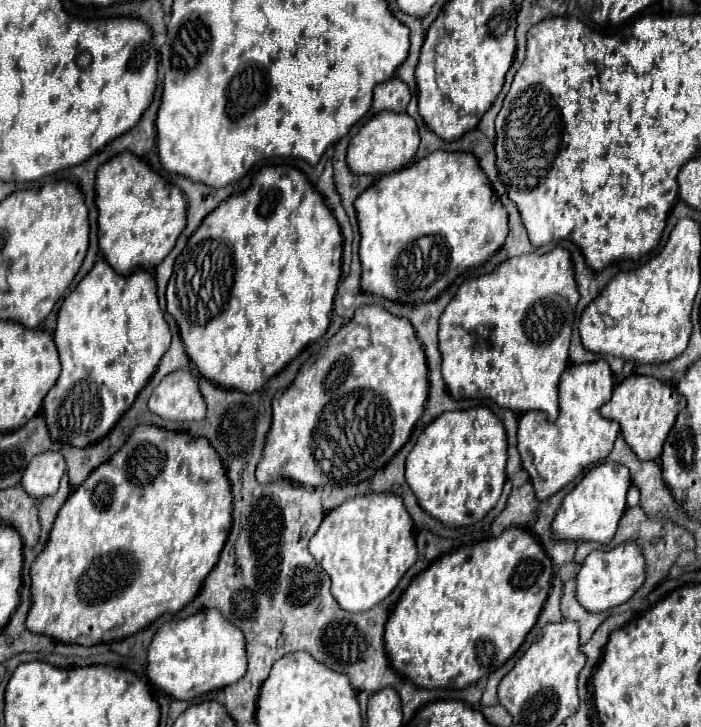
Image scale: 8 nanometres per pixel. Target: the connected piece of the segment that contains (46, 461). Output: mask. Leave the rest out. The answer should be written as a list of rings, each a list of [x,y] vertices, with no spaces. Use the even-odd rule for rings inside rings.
[[[43,452],[37,454],[27,464],[25,474],[21,478],[21,486],[29,496],[41,500],[57,492],[63,472],[65,472],[63,456],[57,452]]]

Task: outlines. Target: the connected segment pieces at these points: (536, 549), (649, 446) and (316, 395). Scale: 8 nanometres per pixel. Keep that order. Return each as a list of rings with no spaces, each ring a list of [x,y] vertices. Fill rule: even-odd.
[[[509,528],[497,538],[437,558],[413,578],[385,624],[385,652],[393,670],[419,688],[467,688],[489,676],[519,650],[535,626],[551,588],[551,576],[551,558],[539,540],[523,528]]]
[[[633,374],[613,390],[613,398],[601,408],[601,414],[607,420],[619,422],[623,438],[627,440],[627,444],[639,460],[655,460],[661,456],[667,434],[673,428],[675,418],[679,414],[677,402],[677,390],[671,384],[663,384],[661,380],[653,380],[651,376]]]
[[[361,306],[355,316],[305,364],[295,380],[273,398],[273,422],[257,464],[259,484],[289,480],[301,486],[345,486],[369,480],[409,440],[427,400],[427,360],[407,318],[393,316],[381,306]],[[373,402],[373,412],[367,412]]]

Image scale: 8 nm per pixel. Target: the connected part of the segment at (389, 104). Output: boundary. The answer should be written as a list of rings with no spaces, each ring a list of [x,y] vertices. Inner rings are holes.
[[[391,78],[391,80],[375,86],[373,110],[375,112],[381,112],[381,110],[405,112],[409,100],[411,100],[411,92],[409,92],[407,84],[403,84],[403,80],[399,80],[399,78]]]

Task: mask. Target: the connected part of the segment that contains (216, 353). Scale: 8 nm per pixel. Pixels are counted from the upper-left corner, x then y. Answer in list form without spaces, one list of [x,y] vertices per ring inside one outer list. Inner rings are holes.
[[[267,166],[255,176],[249,190],[229,196],[223,204],[219,204],[219,208],[215,208],[215,212],[211,212],[211,216],[207,216],[207,220],[203,220],[203,224],[195,230],[195,234],[187,242],[185,250],[177,256],[173,274],[167,284],[167,310],[175,318],[181,340],[187,350],[187,356],[197,366],[201,376],[219,386],[225,386],[225,388],[235,388],[241,392],[255,392],[271,376],[279,374],[307,344],[321,338],[329,326],[333,298],[335,298],[335,292],[339,286],[339,278],[341,278],[341,248],[343,248],[343,236],[341,236],[335,216],[327,208],[323,196],[319,196],[319,192],[313,188],[313,184],[297,168]]]

